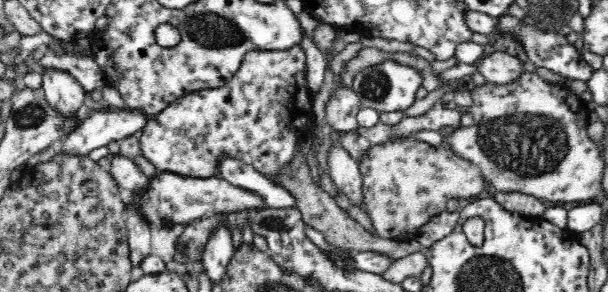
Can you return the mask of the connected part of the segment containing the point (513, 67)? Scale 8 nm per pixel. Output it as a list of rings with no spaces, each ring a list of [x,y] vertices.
[[[493,52],[481,59],[476,67],[488,83],[495,85],[511,85],[525,73],[523,61],[507,52]]]

